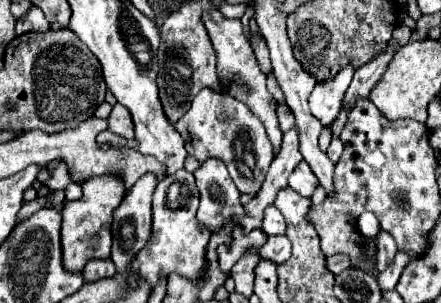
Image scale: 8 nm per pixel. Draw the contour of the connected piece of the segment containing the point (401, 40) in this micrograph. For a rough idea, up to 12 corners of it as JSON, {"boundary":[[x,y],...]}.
{"boundary":[[406,25],[395,27],[392,38],[399,48],[409,42],[411,29]]}

